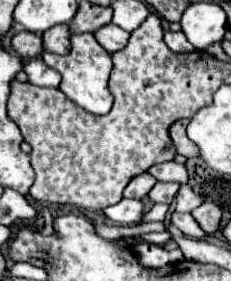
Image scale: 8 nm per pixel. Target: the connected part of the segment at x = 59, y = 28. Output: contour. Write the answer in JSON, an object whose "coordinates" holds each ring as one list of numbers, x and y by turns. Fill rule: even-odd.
{"coordinates":[[56,25,48,29,48,33,44,33,44,49,50,53,66,55,70,51,70,37,72,33,68,25]]}

